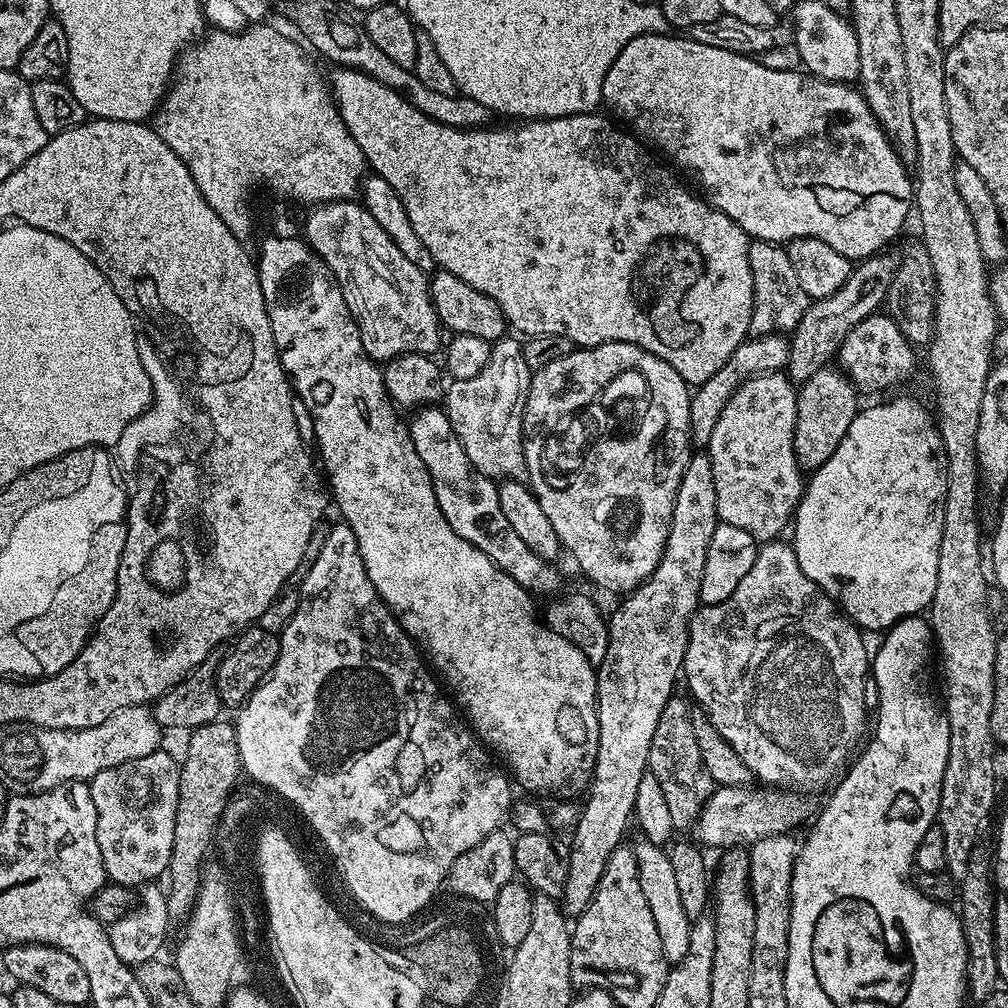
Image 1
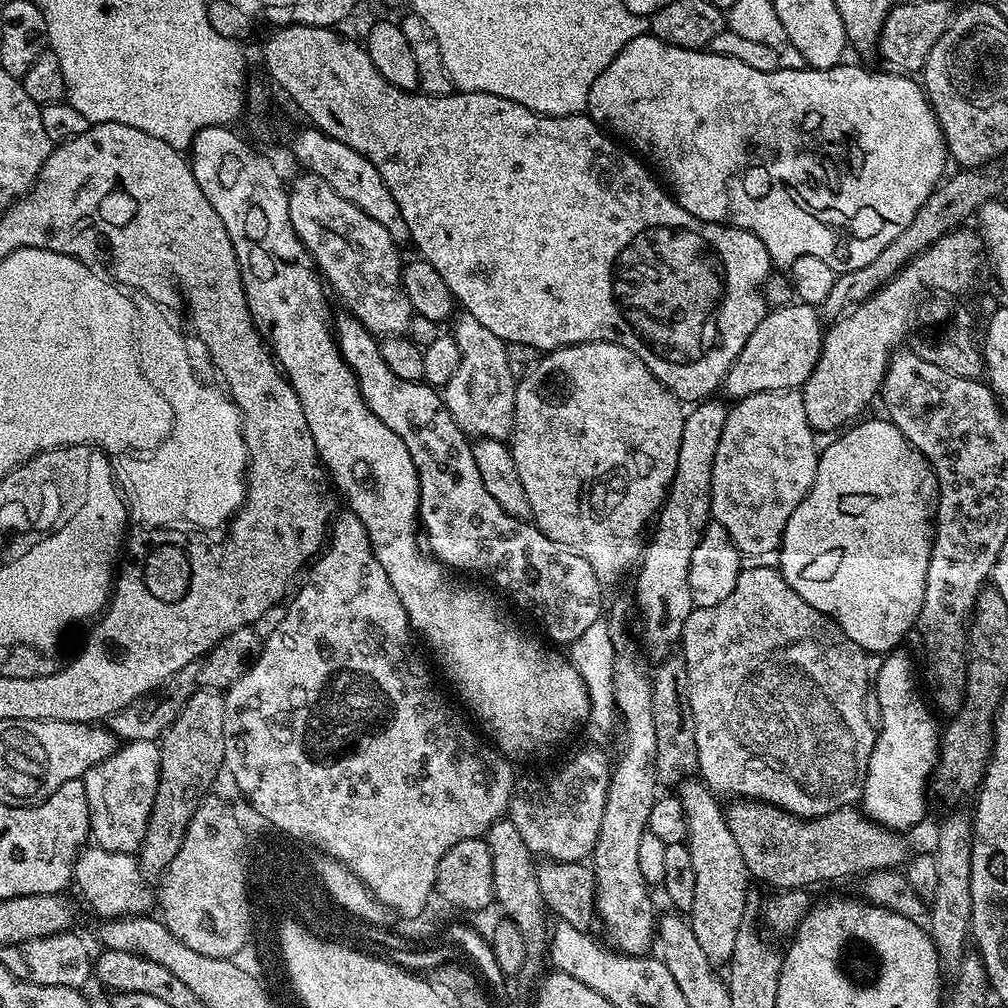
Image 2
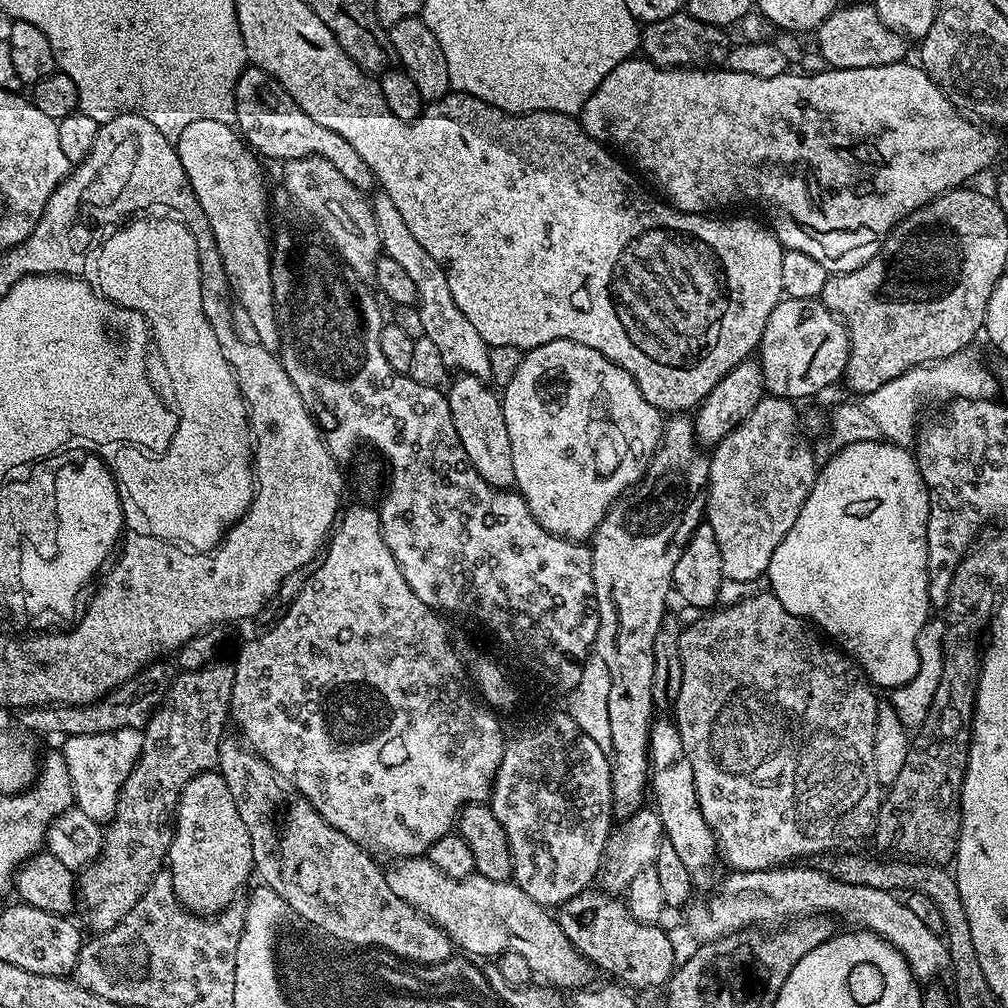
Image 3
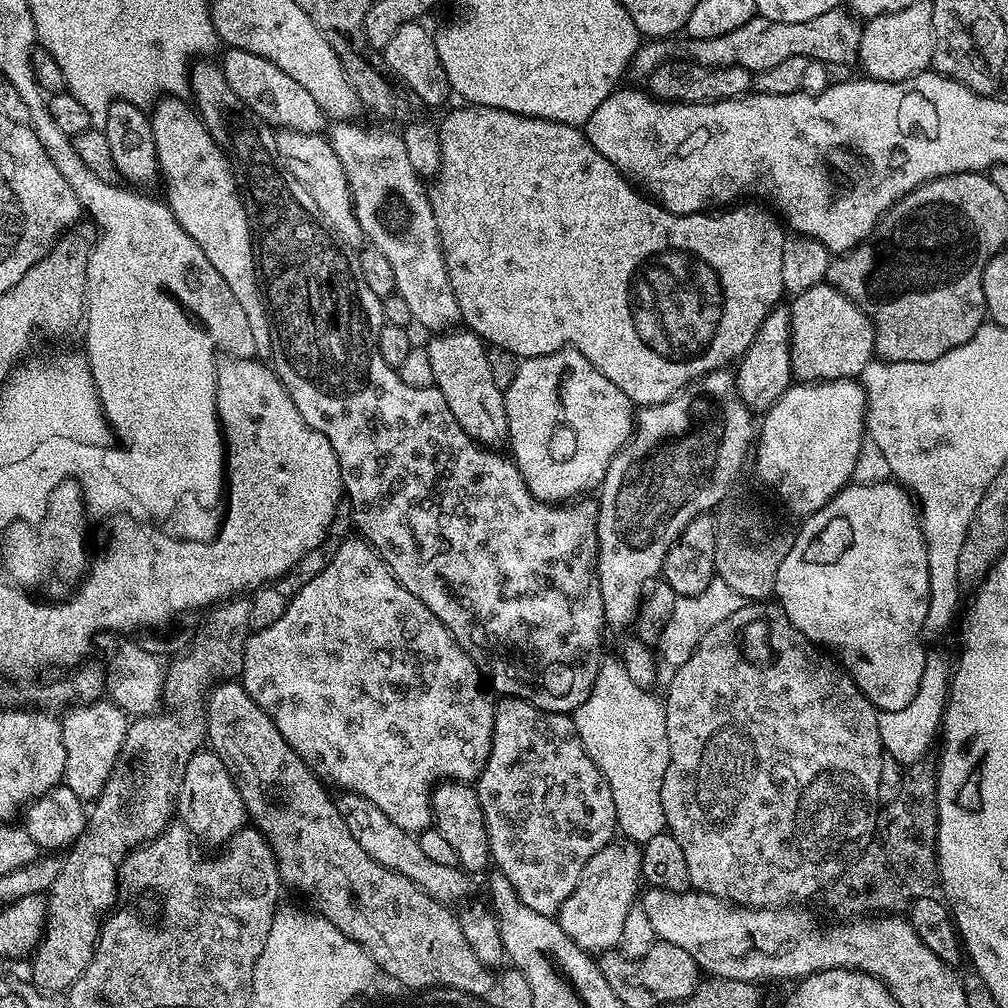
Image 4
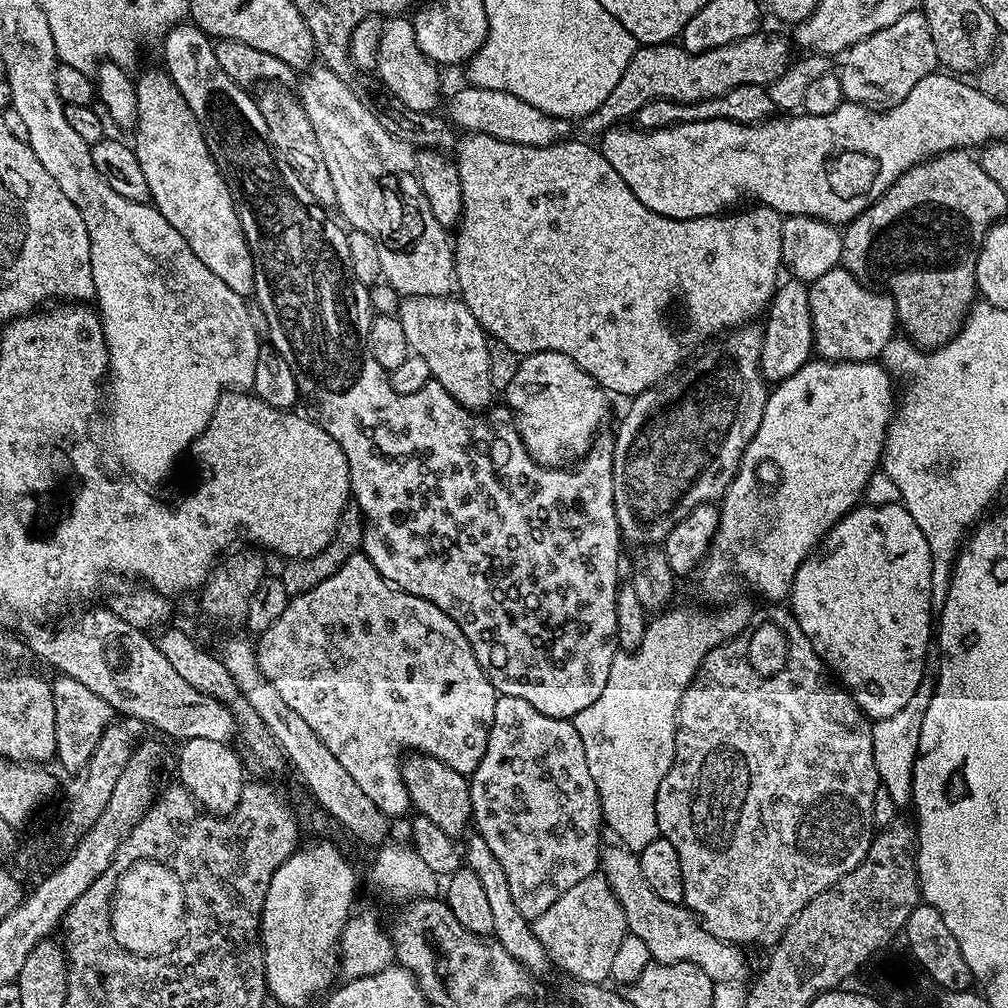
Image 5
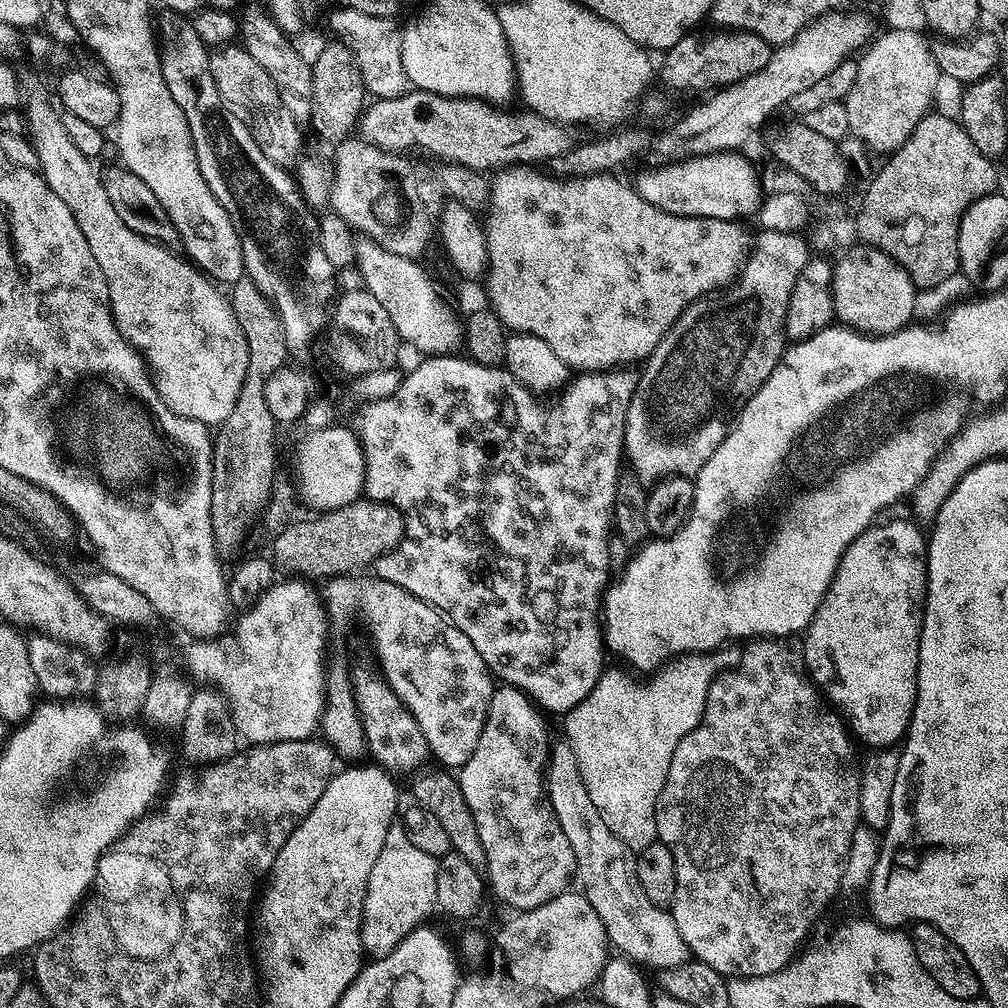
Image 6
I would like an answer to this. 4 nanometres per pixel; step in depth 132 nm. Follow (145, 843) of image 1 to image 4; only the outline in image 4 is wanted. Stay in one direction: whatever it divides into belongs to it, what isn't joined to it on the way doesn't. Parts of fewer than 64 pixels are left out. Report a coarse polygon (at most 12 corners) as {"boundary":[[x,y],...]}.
{"boundary":[[107,699],[60,720],[63,787],[95,801],[129,723]]}

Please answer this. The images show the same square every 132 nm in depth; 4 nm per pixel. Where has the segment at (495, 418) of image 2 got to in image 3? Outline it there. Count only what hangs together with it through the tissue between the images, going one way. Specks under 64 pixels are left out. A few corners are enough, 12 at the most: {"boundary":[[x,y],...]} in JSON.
{"boundary":[[373,195],[383,255],[414,281],[424,336],[450,370],[490,377],[488,343],[398,206]]}

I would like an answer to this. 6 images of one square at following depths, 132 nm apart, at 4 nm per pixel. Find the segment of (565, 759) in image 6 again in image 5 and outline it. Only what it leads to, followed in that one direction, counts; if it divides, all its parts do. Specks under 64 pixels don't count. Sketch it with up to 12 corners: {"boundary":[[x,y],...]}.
{"boundary":[[629,848],[603,849],[602,875],[629,933],[659,964],[690,962],[718,984],[747,981],[741,945],[658,898]]}

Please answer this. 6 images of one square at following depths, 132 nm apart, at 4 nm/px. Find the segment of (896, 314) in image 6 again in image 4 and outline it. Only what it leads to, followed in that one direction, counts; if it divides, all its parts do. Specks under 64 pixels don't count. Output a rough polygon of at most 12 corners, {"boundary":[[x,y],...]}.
{"boundary":[[834,285],[798,293],[792,374],[850,380],[876,325]]}

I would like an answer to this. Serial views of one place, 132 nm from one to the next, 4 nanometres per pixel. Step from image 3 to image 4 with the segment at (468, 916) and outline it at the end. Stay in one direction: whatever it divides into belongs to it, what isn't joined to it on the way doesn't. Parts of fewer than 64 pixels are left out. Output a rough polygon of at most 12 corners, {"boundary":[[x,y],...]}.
{"boundary":[[357,792],[335,802],[354,842],[440,904],[469,899],[469,873]]}

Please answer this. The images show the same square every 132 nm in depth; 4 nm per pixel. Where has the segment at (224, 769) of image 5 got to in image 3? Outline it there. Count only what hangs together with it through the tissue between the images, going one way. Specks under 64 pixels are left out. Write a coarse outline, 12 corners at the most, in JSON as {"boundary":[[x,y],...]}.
{"boundary":[[219,771],[182,790],[166,868],[182,907],[223,912],[253,875]]}

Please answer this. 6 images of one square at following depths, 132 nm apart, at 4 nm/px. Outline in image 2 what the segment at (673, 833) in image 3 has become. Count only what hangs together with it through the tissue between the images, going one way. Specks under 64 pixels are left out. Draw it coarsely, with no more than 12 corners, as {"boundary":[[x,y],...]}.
{"boundary":[[679,785],[694,865],[694,938],[713,966],[734,954],[750,875],[725,809]]}

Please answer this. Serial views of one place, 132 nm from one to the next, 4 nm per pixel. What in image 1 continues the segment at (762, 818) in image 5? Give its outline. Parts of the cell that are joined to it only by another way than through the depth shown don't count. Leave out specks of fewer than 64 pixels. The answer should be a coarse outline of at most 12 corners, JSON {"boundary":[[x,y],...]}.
{"boundary":[[759,545],[688,623],[691,699],[768,786],[831,785],[861,629]]}

